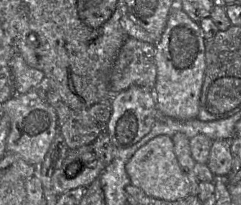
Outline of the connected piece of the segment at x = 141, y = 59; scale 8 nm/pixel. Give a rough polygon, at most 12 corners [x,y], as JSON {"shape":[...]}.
{"shape":[[127,37],[109,75],[111,93],[153,90],[155,45]]}

